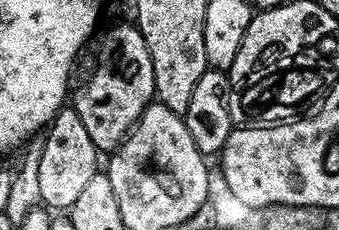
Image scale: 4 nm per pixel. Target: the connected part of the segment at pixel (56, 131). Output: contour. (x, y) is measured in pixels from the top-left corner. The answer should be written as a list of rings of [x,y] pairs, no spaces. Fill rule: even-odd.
[[[73,106],[63,107],[62,111],[54,115],[54,119],[50,121],[44,132],[39,172],[41,203],[50,210],[54,210],[54,208],[69,210],[72,202],[76,202],[78,195],[84,191],[84,185],[100,170],[98,159],[100,159],[99,150],[88,135],[88,129],[84,127],[84,122],[80,122],[80,114],[76,114]]]

